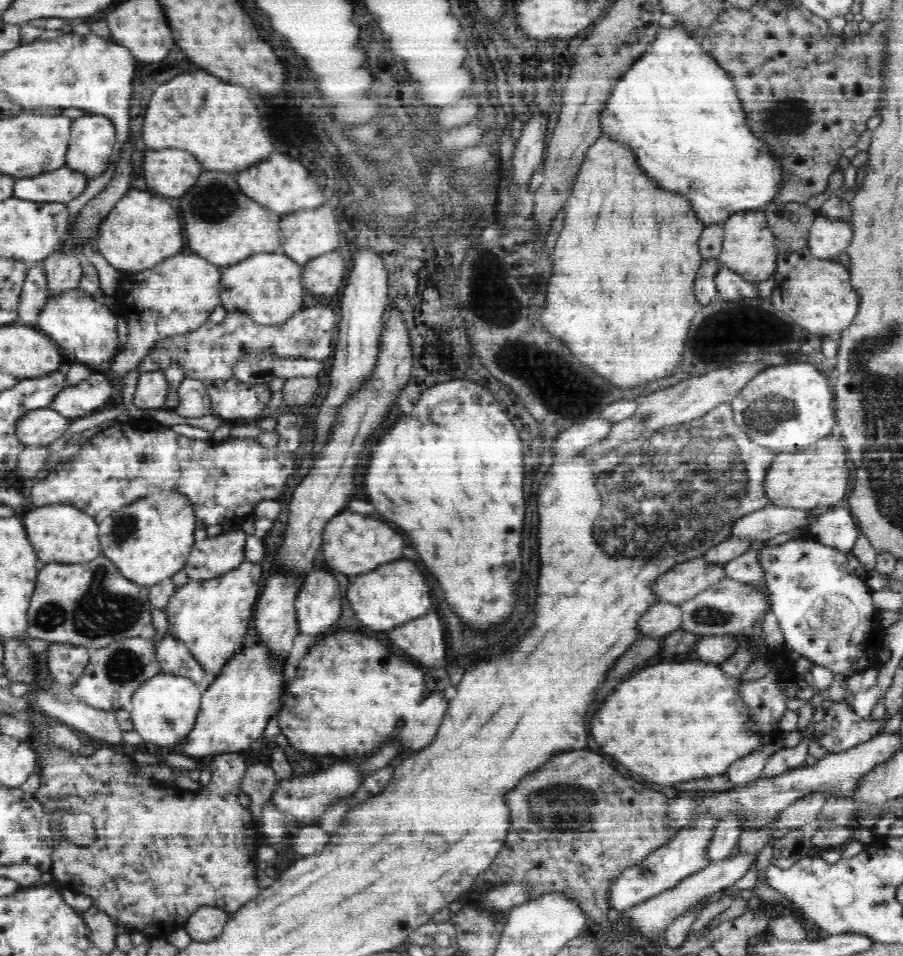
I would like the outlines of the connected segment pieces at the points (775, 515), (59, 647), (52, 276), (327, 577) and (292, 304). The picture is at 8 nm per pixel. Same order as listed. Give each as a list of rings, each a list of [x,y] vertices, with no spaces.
[[[767,505],[762,510],[739,518],[729,538],[748,538],[765,542],[809,524],[808,516],[808,509]]]
[[[49,643],[44,656],[56,682],[74,684],[86,670],[89,652],[85,646]]]
[[[66,249],[65,251],[54,252],[40,264],[47,274],[49,298],[58,296],[60,292],[79,288],[83,267],[78,262],[78,256],[75,256],[72,251]]]
[[[315,562],[314,570],[306,574],[306,580],[302,582],[301,590],[298,590],[294,607],[297,608],[299,632],[312,636],[328,634],[342,616],[336,575]]]
[[[254,254],[221,269],[220,298],[228,313],[244,313],[259,325],[277,326],[289,321],[302,308],[306,291],[301,279],[302,268],[285,254]]]

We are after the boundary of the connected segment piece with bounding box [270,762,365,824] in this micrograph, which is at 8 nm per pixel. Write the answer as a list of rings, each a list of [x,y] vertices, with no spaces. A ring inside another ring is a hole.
[[[332,764],[330,768],[320,768],[318,772],[310,776],[294,776],[288,780],[278,780],[278,788],[271,796],[271,804],[285,814],[296,817],[296,822],[311,822],[315,824],[320,816],[324,814],[325,808],[340,799],[350,797],[358,790],[358,787],[365,778],[362,775],[362,768],[356,764]]]

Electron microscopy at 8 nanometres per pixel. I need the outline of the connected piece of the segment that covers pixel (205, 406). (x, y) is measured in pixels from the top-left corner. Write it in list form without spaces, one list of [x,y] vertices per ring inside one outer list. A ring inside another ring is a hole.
[[[185,377],[178,386],[179,405],[174,409],[186,418],[212,415],[210,397],[202,381]]]

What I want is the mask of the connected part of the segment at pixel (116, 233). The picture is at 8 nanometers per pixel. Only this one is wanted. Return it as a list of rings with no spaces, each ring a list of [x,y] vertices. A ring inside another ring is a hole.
[[[132,188],[101,223],[96,247],[114,269],[120,272],[137,273],[157,266],[164,261],[164,258],[184,252],[182,222],[178,212],[170,204],[166,204],[164,200],[152,202],[148,192],[140,192]],[[166,214],[168,220],[162,220],[166,218]]]

